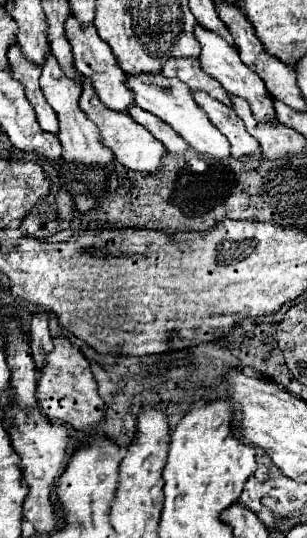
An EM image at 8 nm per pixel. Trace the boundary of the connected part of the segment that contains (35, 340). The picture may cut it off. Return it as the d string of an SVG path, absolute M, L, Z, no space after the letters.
M38 312L32 316L32 322L30 322L30 348L32 348L38 370L44 366L44 358L52 350L52 336L48 330L48 320L50 320L48 312Z

